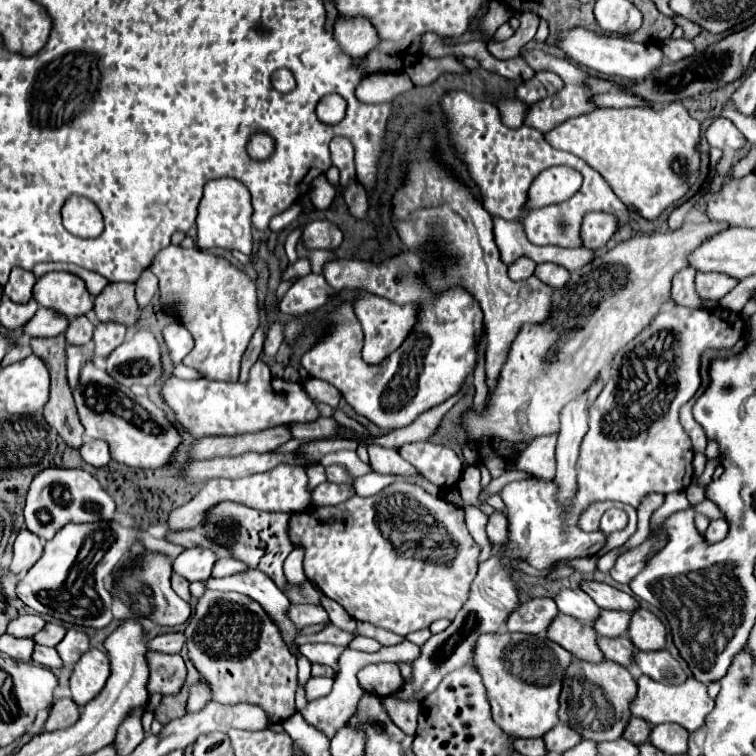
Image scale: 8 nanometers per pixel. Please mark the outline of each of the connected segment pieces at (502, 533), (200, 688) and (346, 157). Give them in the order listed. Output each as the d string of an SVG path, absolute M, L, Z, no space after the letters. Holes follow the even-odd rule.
M494 512L490 516L490 522L488 522L488 538L494 540L494 542L500 542L504 544L508 534L508 520L502 512ZM500 520L500 522L498 522Z
M200 680L196 682L196 686L190 688L190 698L188 698L188 710L196 710L198 706L202 706L204 702L210 702L208 696L208 688L206 684L200 684Z
M336 136L330 142L330 154L332 154L334 166L340 170L340 184L343 187L347 187L348 182L356 174L356 170L354 170L354 146L352 146L352 142L348 138Z

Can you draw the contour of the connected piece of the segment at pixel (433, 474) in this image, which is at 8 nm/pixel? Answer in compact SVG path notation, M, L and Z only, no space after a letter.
M410 442L404 444L398 452L404 460L412 462L412 466L416 466L422 474L428 474L428 480L440 488L456 486L462 476L460 458L450 448L424 442Z

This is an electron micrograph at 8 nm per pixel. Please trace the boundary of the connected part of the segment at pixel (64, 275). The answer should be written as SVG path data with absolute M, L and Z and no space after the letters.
M48 272L46 276L38 278L32 298L38 302L38 306L52 308L68 320L88 314L94 302L90 292L84 288L84 280L68 272Z

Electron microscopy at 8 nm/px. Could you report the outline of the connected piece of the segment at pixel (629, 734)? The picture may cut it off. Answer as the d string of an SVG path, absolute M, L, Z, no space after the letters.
M632 716L628 722L628 728L624 730L624 738L632 740L634 744L644 744L650 738L650 730L652 730L652 726L646 720Z

